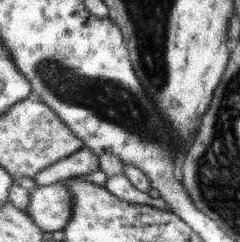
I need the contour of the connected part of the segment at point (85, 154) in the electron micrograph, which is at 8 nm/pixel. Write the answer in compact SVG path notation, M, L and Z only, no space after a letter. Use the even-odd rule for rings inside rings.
M82 147L78 152L71 154L41 170L34 181L37 186L50 186L56 182L66 181L72 177L80 177L99 169L99 158L89 148Z

